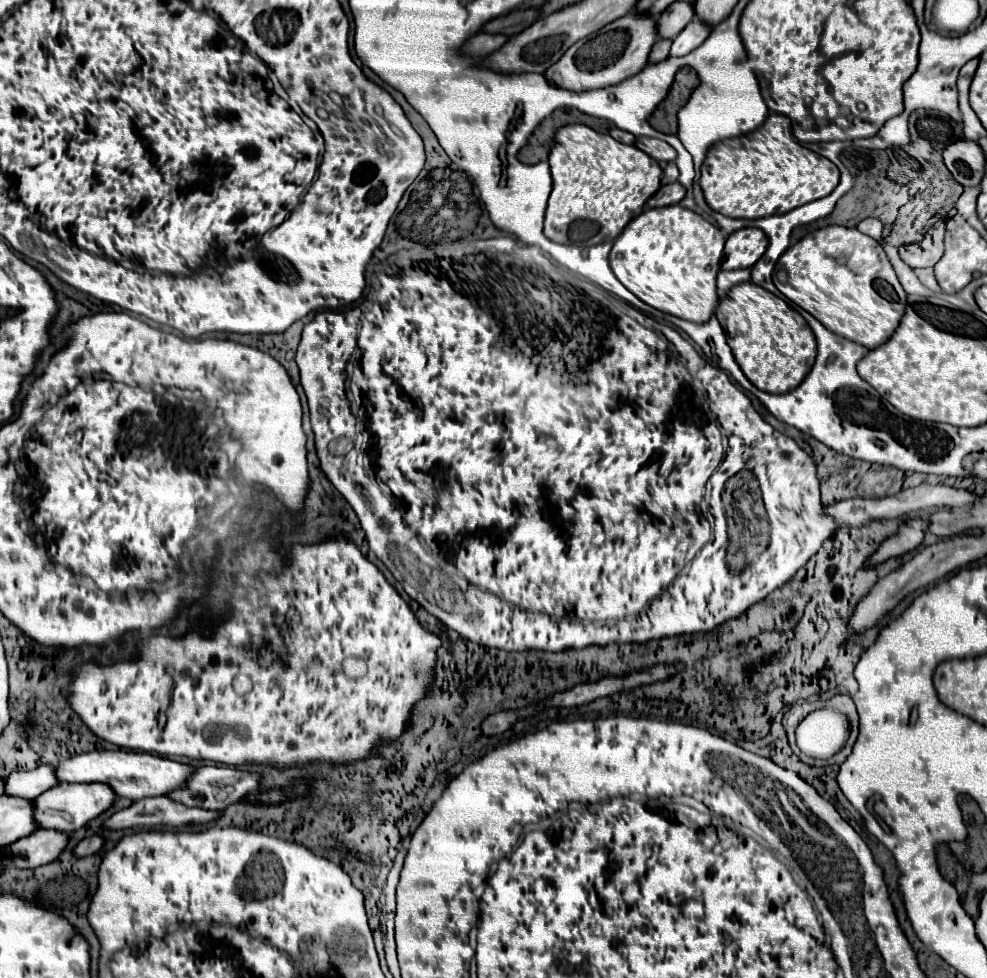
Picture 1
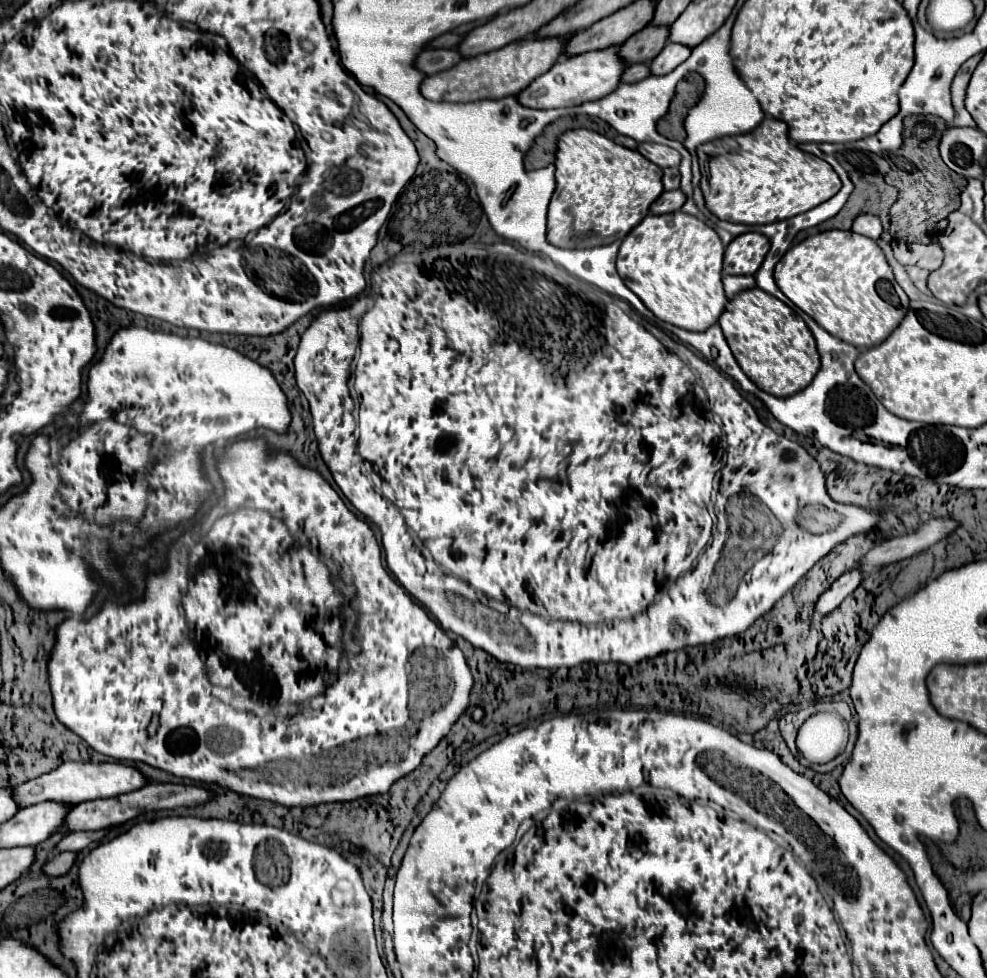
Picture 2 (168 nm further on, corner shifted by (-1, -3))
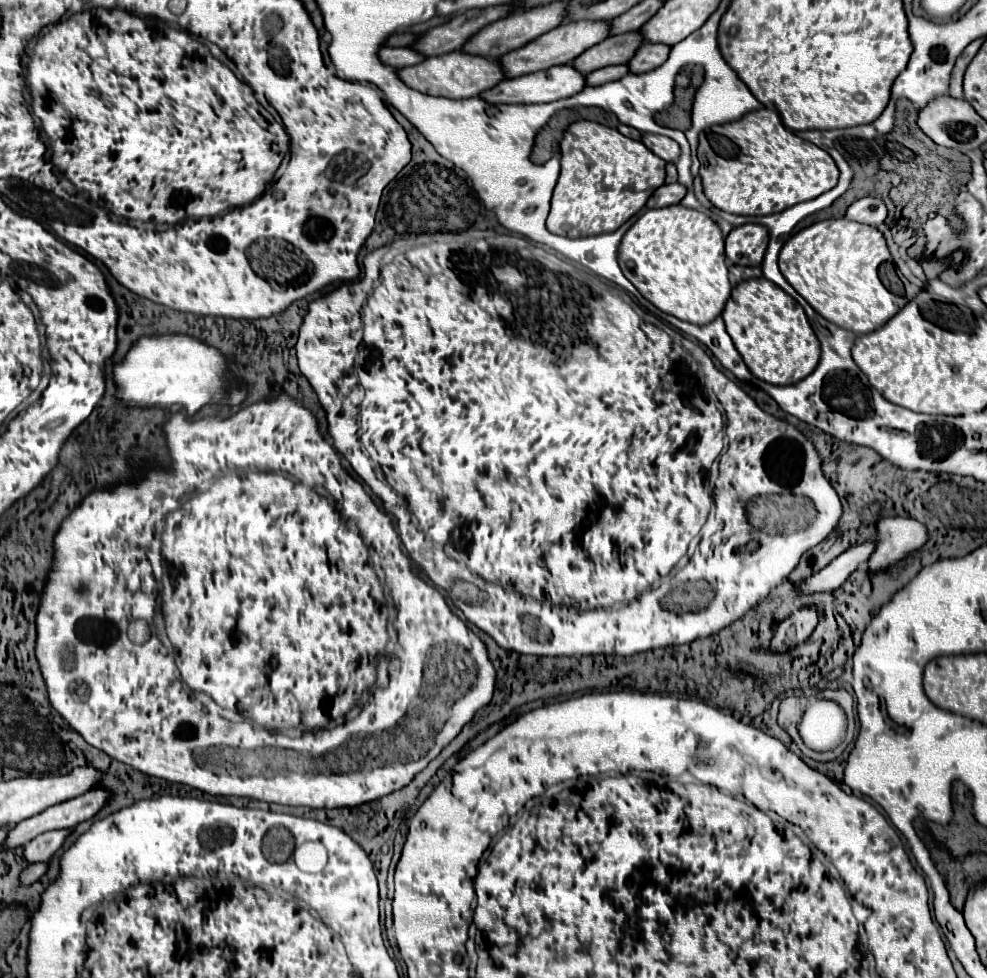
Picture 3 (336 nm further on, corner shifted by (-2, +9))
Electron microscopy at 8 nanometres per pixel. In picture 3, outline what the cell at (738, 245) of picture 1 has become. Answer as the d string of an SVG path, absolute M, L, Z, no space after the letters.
M744 224L726 236L726 256L732 264L760 266L768 246L768 230L760 224Z

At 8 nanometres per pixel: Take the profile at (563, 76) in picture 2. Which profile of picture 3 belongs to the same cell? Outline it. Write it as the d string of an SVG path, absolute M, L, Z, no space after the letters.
M560 64L560 66L552 66L548 70L532 72L526 76L506 78L492 90L486 90L484 94L480 94L480 98L484 98L490 104L492 102L498 102L498 104L542 104L542 102L554 102L560 98L570 98L570 96L582 92L584 86L586 86L586 74L582 74L580 70L574 70L572 64Z

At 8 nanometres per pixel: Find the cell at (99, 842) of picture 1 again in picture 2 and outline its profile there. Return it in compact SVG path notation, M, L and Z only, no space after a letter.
M53 854L53 858L47 860L47 864L43 866L43 872L53 878L63 876L71 868L71 864L75 862L75 856L77 854Z

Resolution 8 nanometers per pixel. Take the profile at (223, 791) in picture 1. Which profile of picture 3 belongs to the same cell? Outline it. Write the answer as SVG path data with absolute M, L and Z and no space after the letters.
M88 790L86 794L66 800L58 806L46 808L42 814L36 814L34 818L26 818L26 822L20 822L10 830L6 838L6 848L14 846L26 846L32 838L50 832L50 830L62 830L62 828L74 828L80 822L86 822L94 818L102 806L106 806L106 790Z

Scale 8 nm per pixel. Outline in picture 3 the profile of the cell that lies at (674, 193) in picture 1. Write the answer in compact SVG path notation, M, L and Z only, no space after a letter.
M678 182L674 184L664 184L660 186L652 196L650 200L646 202L648 208L664 208L664 206L672 206L672 204L678 204L686 194L686 188Z

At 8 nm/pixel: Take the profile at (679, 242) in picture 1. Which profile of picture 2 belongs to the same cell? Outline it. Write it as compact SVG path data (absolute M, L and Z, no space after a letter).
M681 210L665 216L649 214L623 240L617 272L625 286L663 322L705 332L725 310L727 296L721 284L725 246L713 228Z

